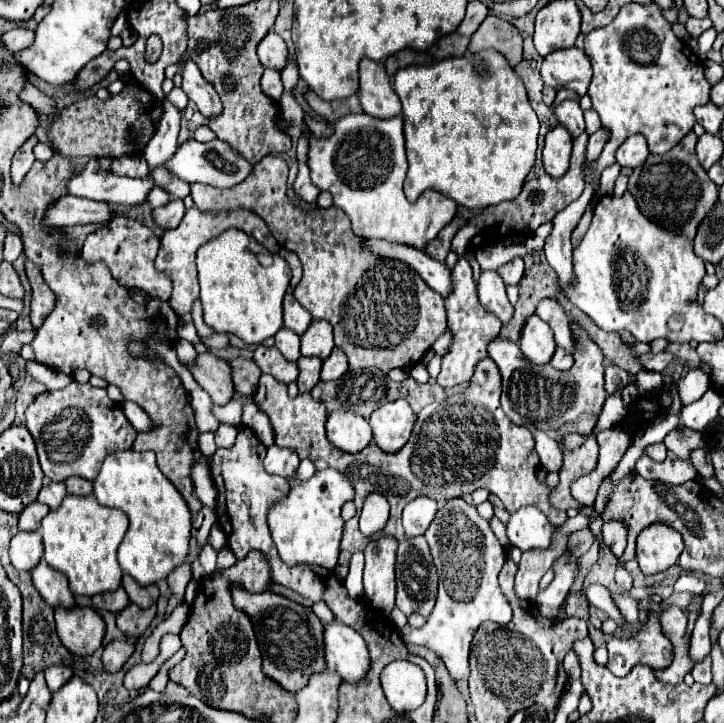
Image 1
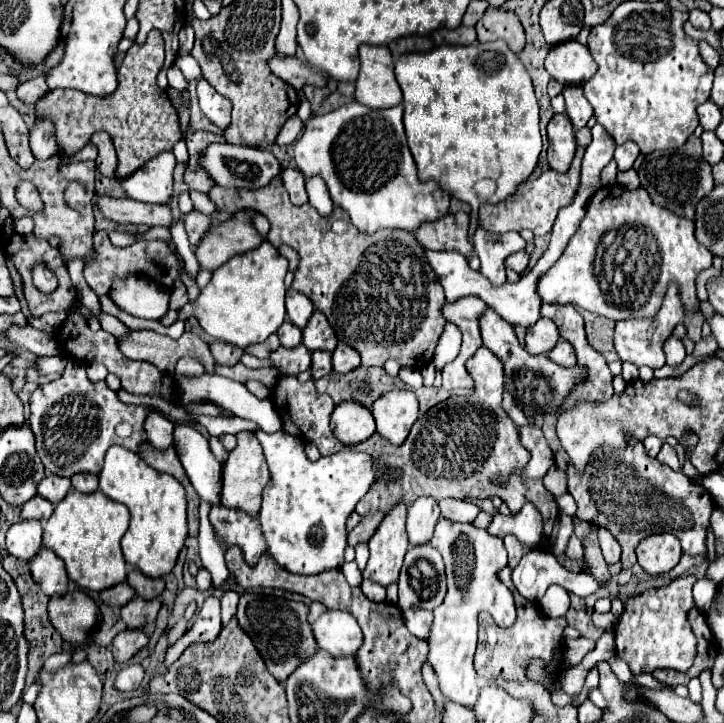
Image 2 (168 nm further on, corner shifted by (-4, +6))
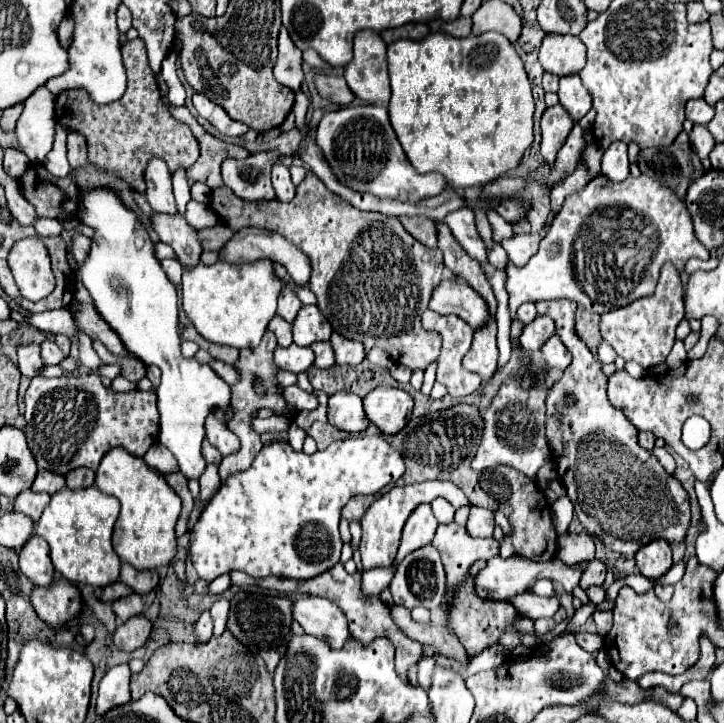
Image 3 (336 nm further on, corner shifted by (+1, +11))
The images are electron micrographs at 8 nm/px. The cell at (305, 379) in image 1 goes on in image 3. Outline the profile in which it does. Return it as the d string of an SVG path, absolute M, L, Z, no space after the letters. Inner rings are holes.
M331 342L313 344L311 350L315 352L315 366L317 368L331 368L335 364L335 354L333 354L333 348L331 348Z

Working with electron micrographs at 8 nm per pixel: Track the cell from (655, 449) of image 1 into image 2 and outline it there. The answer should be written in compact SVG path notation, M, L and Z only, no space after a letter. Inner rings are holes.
M668 443L662 445L662 449L660 449L660 453L658 453L658 461L664 463L664 465L668 465L668 467L672 467L674 471L680 469L680 461L678 461L678 457L676 457L676 451L674 451L674 447L670 447Z

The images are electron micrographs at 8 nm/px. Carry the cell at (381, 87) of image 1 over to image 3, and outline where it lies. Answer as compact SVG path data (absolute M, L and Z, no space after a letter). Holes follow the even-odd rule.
M373 30L355 34L353 60L345 68L351 92L369 104L387 104L391 96L387 74L387 44Z

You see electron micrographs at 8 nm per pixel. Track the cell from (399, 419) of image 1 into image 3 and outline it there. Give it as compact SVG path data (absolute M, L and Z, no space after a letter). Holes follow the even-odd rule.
M393 386L375 388L363 398L363 404L369 422L389 436L405 428L413 410L413 398L405 390Z

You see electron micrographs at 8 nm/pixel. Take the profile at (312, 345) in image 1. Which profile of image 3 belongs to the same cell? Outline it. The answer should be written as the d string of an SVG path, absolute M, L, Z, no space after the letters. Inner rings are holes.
M303 306L293 322L293 340L299 346L311 346L331 338L331 324L317 306Z

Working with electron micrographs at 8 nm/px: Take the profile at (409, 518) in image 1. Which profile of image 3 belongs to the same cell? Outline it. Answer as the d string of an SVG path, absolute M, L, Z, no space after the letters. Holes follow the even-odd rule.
M421 504L413 510L413 514L409 516L405 528L403 528L403 536L401 536L401 546L395 557L396 568L399 560L403 556L407 556L409 552L431 544L433 536L437 530L437 520L433 516L433 510L429 504Z

